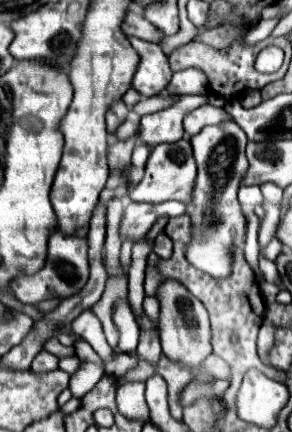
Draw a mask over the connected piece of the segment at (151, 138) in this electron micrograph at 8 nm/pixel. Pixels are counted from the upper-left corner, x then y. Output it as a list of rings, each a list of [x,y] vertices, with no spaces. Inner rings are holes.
[[[180,96],[180,100],[174,106],[142,116],[140,134],[138,134],[140,144],[146,144],[152,148],[162,142],[180,140],[184,136],[182,118],[190,110],[194,110],[202,104],[206,104],[206,96]]]

